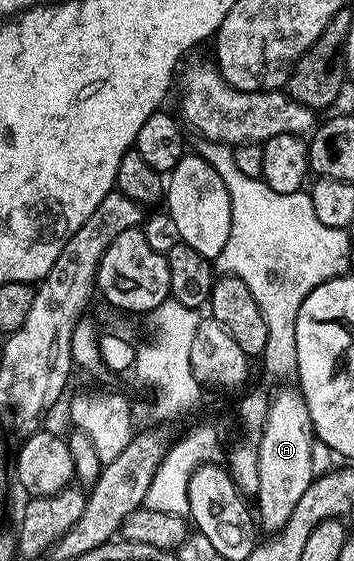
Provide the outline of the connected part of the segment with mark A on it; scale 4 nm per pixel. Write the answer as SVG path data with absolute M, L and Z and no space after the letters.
M297 387L282 388L275 396L269 397L266 405L266 422L262 425L262 431L256 440L258 450L258 494L256 497L256 520L266 534L280 531L284 522L292 514L292 509L300 503L300 497L304 490L316 479L316 473L312 470L312 446L316 442L310 427L310 415L308 406L304 402L301 391Z

